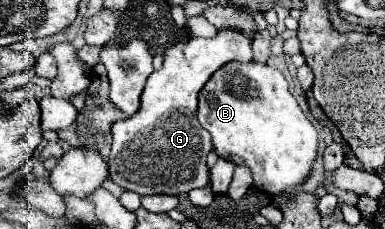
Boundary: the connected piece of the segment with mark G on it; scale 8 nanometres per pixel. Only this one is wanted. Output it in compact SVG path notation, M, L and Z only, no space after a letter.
M221 28L215 38L191 38L187 42L177 42L165 50L163 68L153 72L141 94L141 108L135 116L115 122L113 148L109 158L109 174L115 184L125 190L133 190L141 196L145 194L171 194L183 196L193 188L207 186L207 154L211 150L211 134L197 120L197 94L207 84L207 80L229 62L251 62L253 60L253 36L237 28Z

